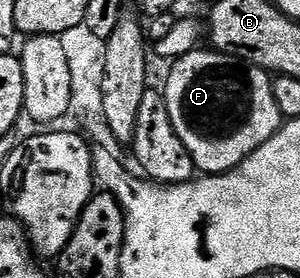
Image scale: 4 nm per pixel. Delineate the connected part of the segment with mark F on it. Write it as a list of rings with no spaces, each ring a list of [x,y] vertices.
[[[211,48],[194,49],[173,61],[173,72],[162,93],[174,124],[174,132],[178,132],[178,140],[186,144],[186,152],[190,152],[197,171],[209,175],[233,170],[280,130],[282,119],[278,100],[274,100],[272,80],[273,75],[260,66],[252,66],[241,58],[221,54]]]

